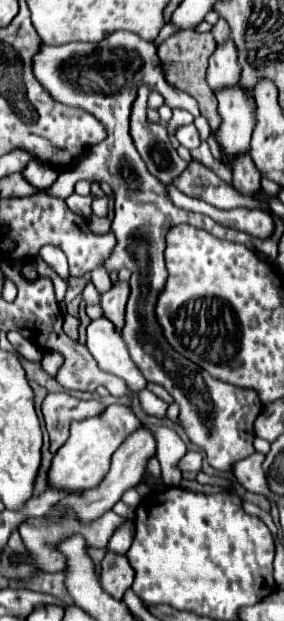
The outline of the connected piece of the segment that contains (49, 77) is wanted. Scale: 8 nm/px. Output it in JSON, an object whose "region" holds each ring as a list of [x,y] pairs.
{"region":[[[125,30],[113,32],[111,36],[95,44],[87,42],[71,42],[63,46],[41,44],[39,52],[33,56],[33,74],[55,102],[75,106],[93,114],[107,130],[107,138],[87,151],[87,160],[83,160],[83,164],[77,164],[67,172],[61,172],[53,188],[45,192],[55,192],[55,196],[67,198],[73,194],[73,186],[79,180],[103,180],[111,186],[115,196],[115,216],[111,232],[115,234],[117,244],[113,246],[111,256],[105,260],[105,268],[107,270],[129,268],[133,272],[131,296],[127,302],[125,326],[121,336],[143,376],[149,382],[163,386],[179,404],[181,408],[179,418],[189,440],[201,450],[205,450],[207,460],[215,470],[227,472],[237,460],[243,460],[255,452],[253,422],[255,416],[259,416],[259,412],[263,410],[263,404],[259,404],[259,396],[255,396],[255,392],[235,388],[233,384],[227,382],[219,382],[197,364],[191,364],[189,360],[179,356],[179,352],[175,352],[163,336],[163,328],[155,318],[155,304],[167,282],[163,252],[165,252],[165,236],[171,226],[193,224],[195,228],[207,228],[207,232],[211,232],[213,236],[247,244],[247,248],[251,250],[253,250],[253,236],[247,236],[241,230],[225,228],[219,222],[211,220],[209,216],[175,208],[175,204],[169,198],[167,186],[147,170],[135,144],[131,144],[131,136],[127,132],[127,120],[139,84],[147,84],[151,90],[159,92],[169,108],[183,108],[193,116],[199,116],[197,102],[183,90],[171,88],[165,82],[157,56],[157,44]]]}

